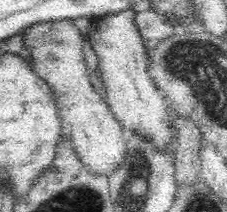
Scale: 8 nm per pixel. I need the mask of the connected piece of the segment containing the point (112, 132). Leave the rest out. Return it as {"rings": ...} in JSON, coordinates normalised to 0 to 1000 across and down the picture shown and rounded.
{"rings":[[[282,85],[176,104],[97,137],[84,160],[101,226],[128,255],[115,278],[132,321],[220,420],[247,542],[291,594],[344,736],[392,792],[476,816],[520,755],[537,755],[542,722],[555,717],[546,660],[559,623],[463,476],[463,458],[427,429],[423,396],[379,330],[361,241],[374,179],[361,175],[366,146],[322,94],[326,85]]]}

